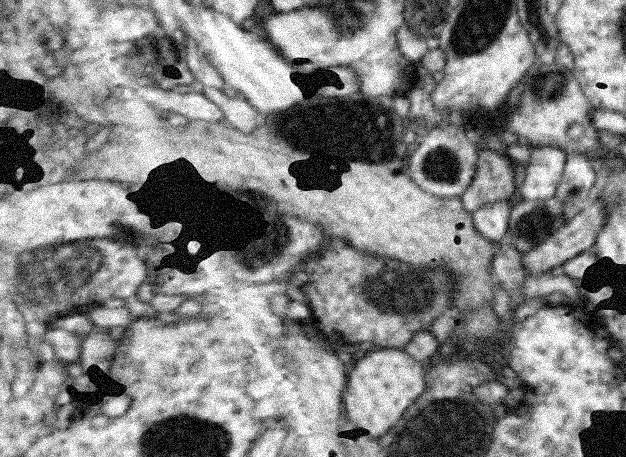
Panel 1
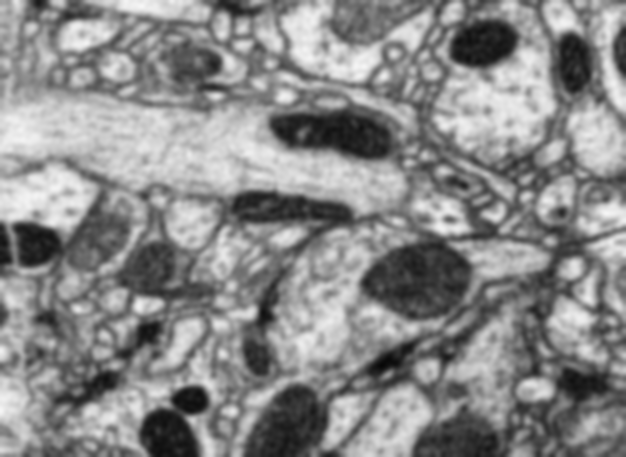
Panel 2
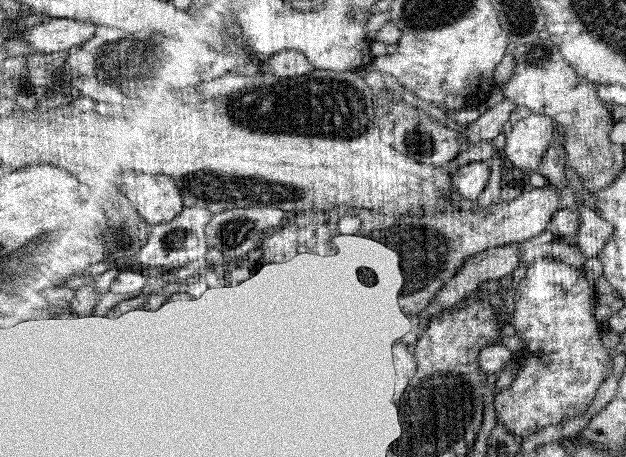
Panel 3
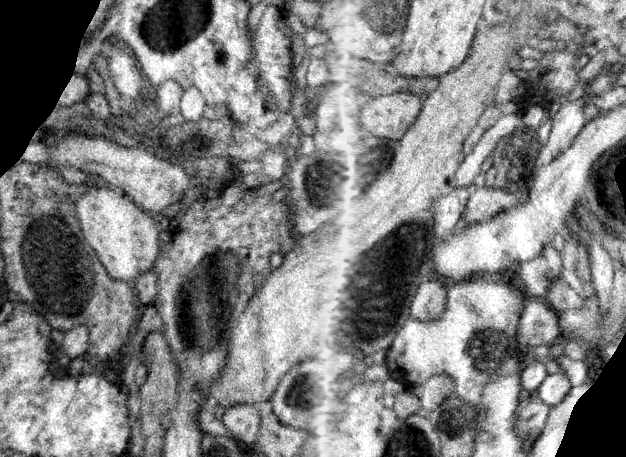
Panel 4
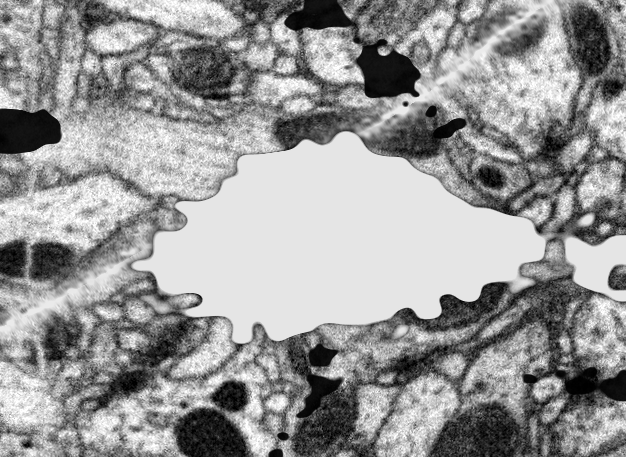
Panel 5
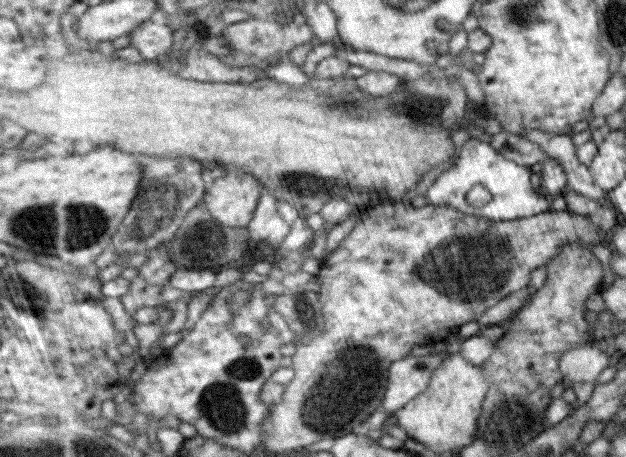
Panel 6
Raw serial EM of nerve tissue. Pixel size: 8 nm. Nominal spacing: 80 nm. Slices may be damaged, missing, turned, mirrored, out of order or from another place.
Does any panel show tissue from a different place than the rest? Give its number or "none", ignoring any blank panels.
none

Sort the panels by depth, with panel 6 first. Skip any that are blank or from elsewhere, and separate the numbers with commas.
6, 2, 5, 3, 4, 1

